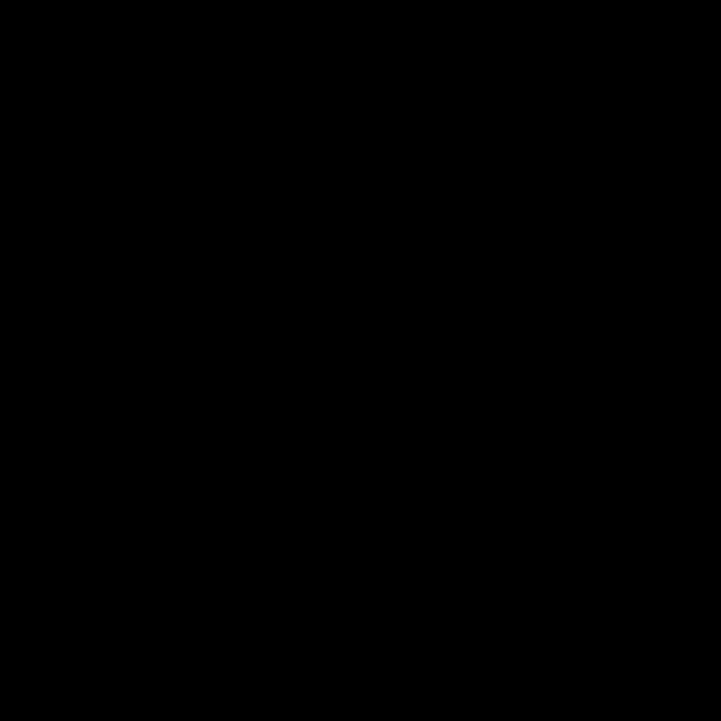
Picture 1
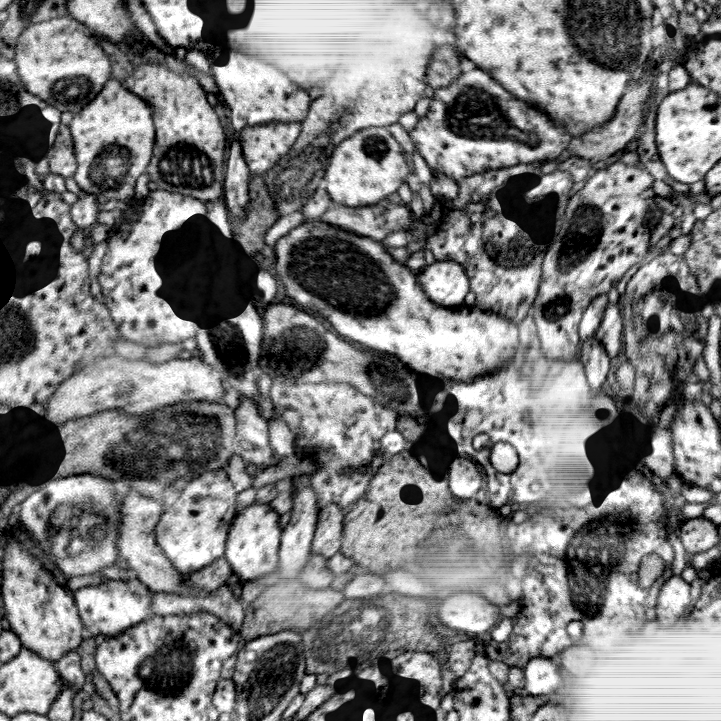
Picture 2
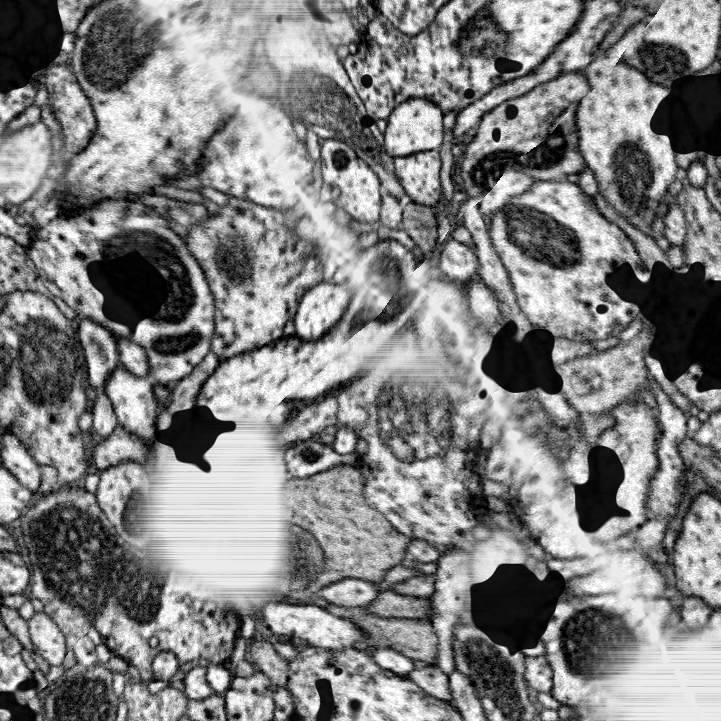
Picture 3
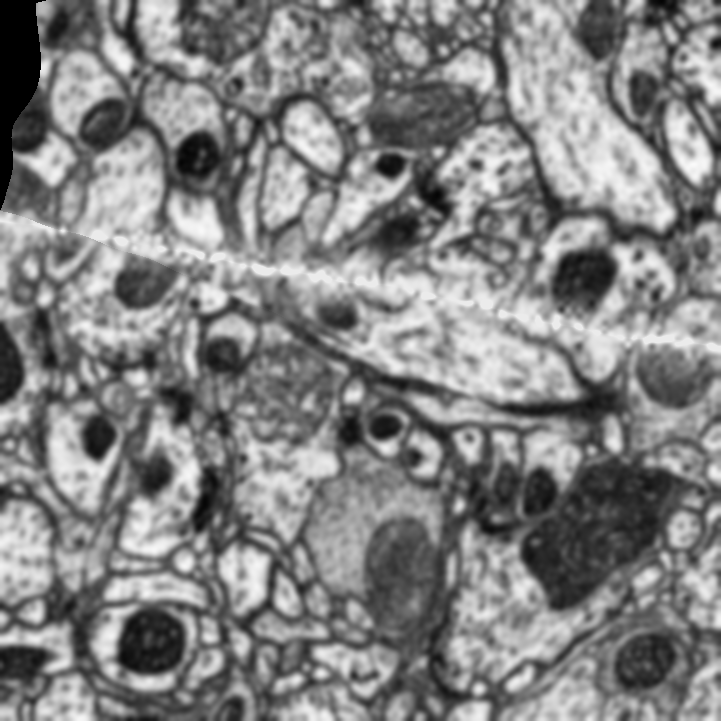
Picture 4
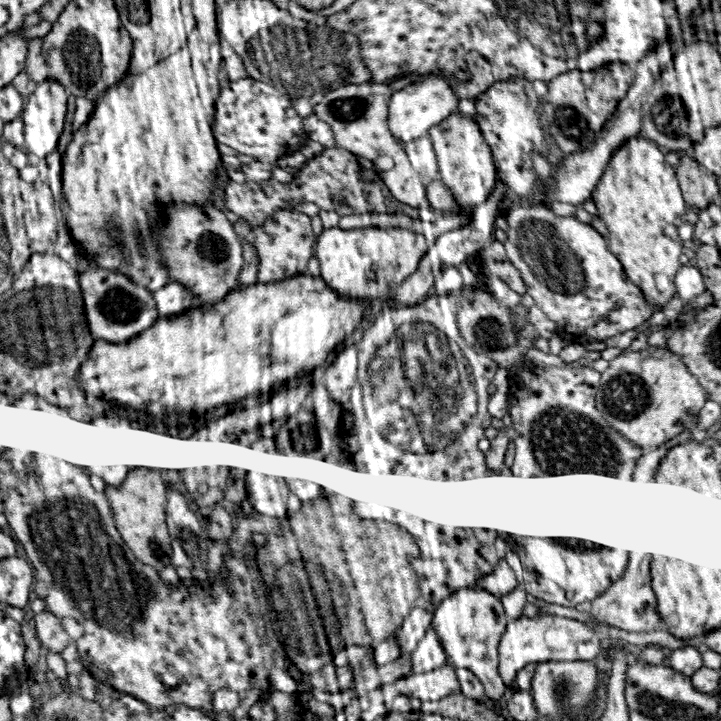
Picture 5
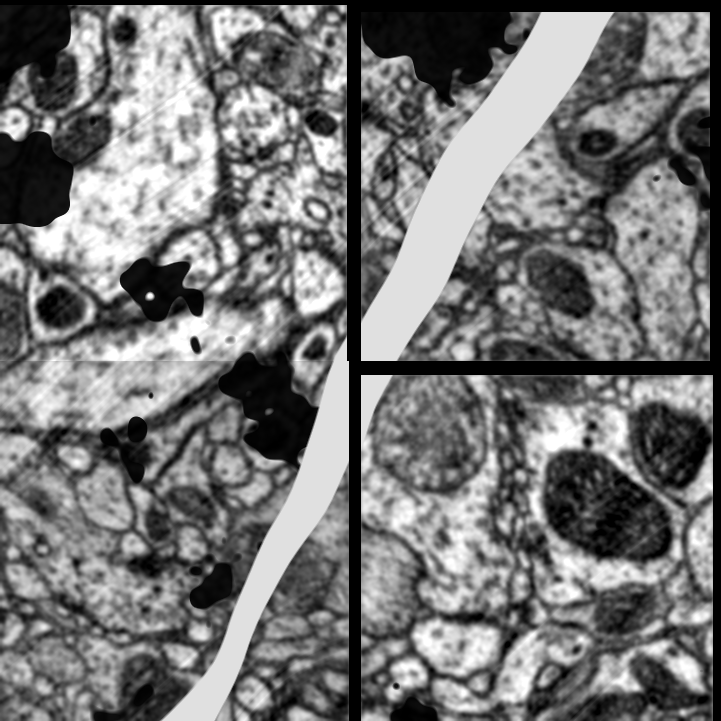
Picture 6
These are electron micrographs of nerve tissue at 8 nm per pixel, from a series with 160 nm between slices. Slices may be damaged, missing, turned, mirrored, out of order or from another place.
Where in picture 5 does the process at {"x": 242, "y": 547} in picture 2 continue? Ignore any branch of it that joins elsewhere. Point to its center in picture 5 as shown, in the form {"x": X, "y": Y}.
{"x": 469, "y": 625}

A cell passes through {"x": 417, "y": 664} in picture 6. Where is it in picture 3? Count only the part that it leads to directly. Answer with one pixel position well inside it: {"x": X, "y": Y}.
{"x": 453, "y": 581}

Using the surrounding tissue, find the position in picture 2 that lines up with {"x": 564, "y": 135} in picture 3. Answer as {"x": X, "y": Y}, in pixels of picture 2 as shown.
{"x": 158, "y": 150}

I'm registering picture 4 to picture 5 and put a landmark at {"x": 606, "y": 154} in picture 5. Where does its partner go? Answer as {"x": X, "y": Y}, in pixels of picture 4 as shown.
{"x": 156, "y": 167}

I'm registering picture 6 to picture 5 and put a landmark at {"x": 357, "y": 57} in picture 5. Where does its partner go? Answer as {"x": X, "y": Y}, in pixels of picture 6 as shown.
{"x": 331, "y": 76}

